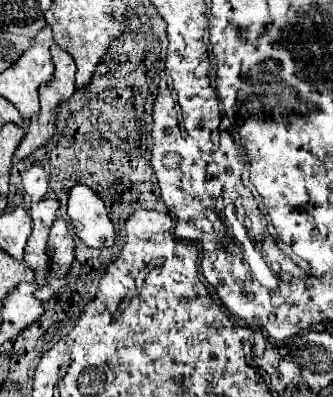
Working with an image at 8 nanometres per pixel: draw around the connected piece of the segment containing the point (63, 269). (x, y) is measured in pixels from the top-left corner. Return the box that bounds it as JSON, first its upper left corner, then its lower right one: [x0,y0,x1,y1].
[36,219,76,301]

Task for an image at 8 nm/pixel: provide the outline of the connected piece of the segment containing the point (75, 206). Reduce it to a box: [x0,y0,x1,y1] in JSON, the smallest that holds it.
[68,185,116,249]

